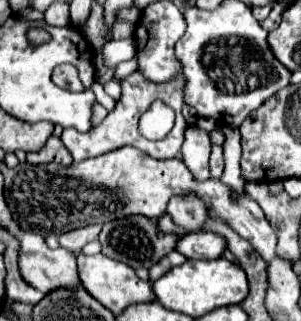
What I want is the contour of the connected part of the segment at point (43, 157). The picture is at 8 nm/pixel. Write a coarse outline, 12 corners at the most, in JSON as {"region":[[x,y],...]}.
{"region":[[51,136],[39,152],[27,152],[27,162],[71,164],[61,138]]}

